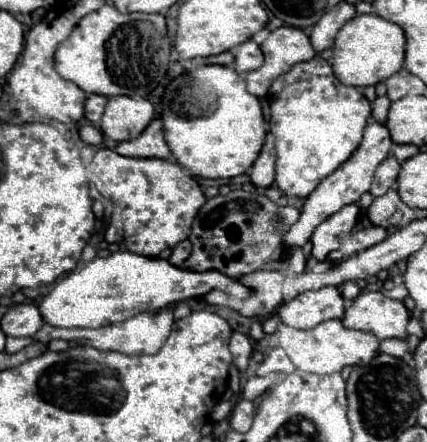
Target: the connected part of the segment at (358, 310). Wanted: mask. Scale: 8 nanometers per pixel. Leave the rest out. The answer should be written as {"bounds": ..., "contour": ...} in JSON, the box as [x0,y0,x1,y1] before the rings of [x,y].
{"bounds":[341,291,411,339],"contour":[[[363,291],[345,307],[341,323],[347,329],[373,331],[379,339],[406,337],[407,319],[411,315],[407,310],[397,299],[389,299],[377,291]]]}

